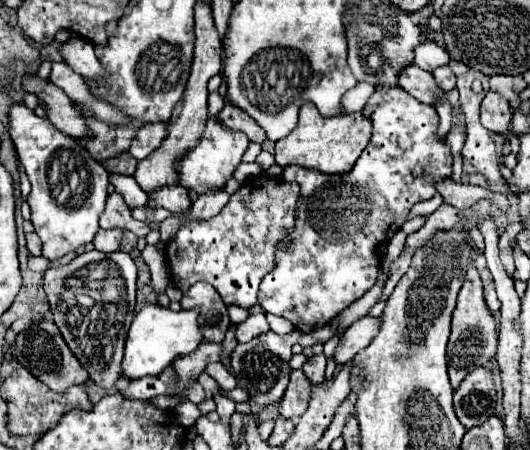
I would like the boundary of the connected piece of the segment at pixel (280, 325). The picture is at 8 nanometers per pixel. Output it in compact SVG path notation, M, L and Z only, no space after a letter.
M269 313L266 314L267 322L271 327L271 330L277 334L288 334L295 330L294 325L287 319L283 317L277 317Z

